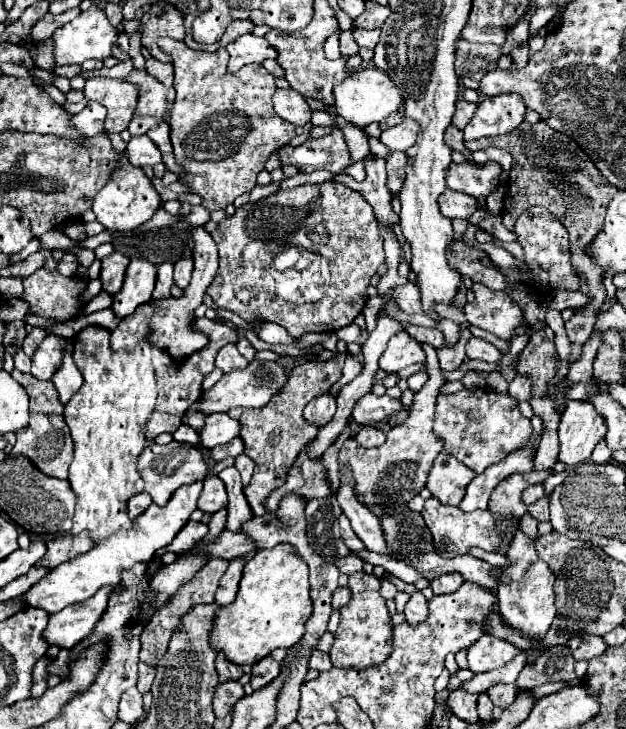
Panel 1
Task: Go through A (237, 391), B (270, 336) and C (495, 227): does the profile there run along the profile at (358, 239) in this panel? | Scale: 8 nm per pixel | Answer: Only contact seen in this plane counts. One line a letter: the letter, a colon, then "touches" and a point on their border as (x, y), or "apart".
A: apart
B: touches (283, 327)
C: apart

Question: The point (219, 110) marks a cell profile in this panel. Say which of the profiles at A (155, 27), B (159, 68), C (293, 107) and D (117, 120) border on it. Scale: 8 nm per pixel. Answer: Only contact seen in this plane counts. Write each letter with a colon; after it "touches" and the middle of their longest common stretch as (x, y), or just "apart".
A: touches (161, 48)
B: touches (173, 83)
C: touches (276, 112)
D: apart

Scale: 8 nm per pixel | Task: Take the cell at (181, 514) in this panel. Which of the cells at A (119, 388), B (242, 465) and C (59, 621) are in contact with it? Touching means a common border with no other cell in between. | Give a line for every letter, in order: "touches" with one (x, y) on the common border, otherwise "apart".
A: touches (114, 531)
B: apart
C: touches (87, 598)

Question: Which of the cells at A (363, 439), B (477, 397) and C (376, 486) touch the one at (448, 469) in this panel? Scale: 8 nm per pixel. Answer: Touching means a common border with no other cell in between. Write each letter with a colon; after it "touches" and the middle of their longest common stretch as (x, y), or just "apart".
A: apart
B: touches (459, 461)
C: touches (431, 466)

